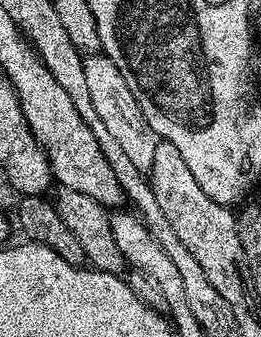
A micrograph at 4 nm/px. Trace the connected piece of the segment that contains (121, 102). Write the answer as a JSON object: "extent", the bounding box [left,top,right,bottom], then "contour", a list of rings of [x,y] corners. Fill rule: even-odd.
{"extent":[84,53,160,173],"contour":[[[90,53],[84,59],[84,77],[88,80],[88,93],[92,96],[92,106],[96,109],[96,117],[104,121],[104,129],[112,133],[112,137],[121,145],[132,165],[143,173],[152,169],[152,161],[156,157],[156,145],[160,142],[158,135],[148,125],[148,117],[144,117],[144,109],[136,101],[136,93],[128,89],[128,81],[124,81],[124,73],[116,69],[107,55]]]}

